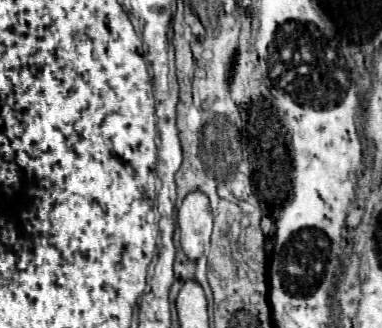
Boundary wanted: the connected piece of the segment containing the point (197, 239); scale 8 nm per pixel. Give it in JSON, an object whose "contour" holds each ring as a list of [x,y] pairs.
{"contour":[[[201,190],[189,192],[181,208],[177,210],[177,222],[181,230],[183,252],[191,260],[197,260],[201,254],[205,254],[209,236],[211,236],[211,228],[213,228],[209,198]]]}

